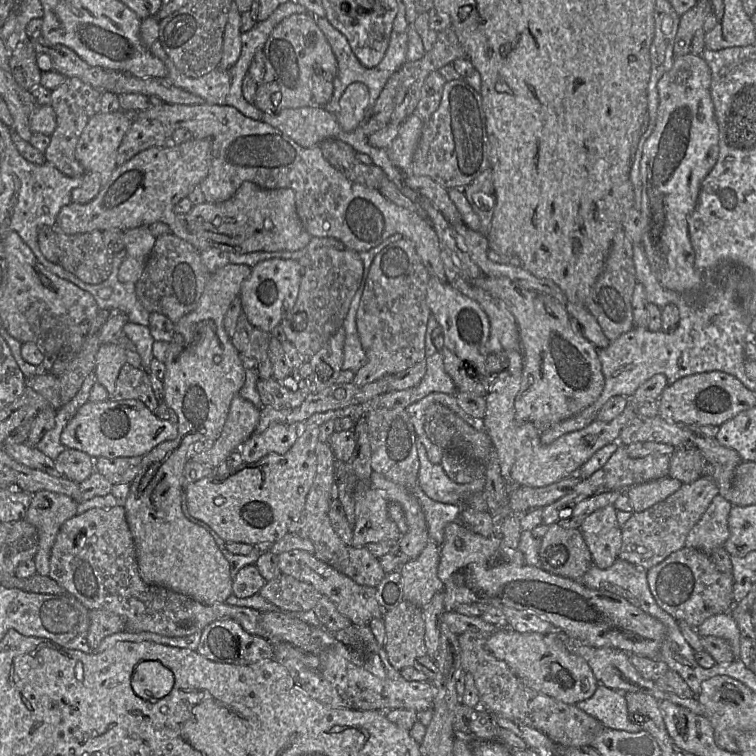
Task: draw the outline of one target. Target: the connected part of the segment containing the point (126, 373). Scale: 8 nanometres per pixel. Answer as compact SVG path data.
M127 363L123 365L110 400L120 401L126 399L140 400L150 411L156 411L159 402L152 389L148 370L134 368Z

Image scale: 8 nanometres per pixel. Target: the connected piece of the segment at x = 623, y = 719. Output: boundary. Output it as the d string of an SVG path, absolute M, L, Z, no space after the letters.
M599 683L595 694L576 704L578 708L593 716L606 728L627 732L642 731L628 711L625 693L610 689Z

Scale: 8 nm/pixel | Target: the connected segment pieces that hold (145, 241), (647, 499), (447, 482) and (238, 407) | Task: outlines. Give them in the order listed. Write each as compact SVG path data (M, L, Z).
M148 226L125 230L123 236L126 256L119 267L118 280L122 283L136 283L144 271L156 237L151 234Z
M670 476L638 483L626 490L634 512L644 511L675 493L682 483Z
M417 435L416 446L420 465L418 485L428 497L442 503L464 505L472 495L483 492L485 477L470 483L457 483L449 478L441 464L430 462Z
M239 394L235 395L230 404L227 420L212 447L199 453L191 453L189 459L217 467L250 438L255 432L259 418L260 408Z

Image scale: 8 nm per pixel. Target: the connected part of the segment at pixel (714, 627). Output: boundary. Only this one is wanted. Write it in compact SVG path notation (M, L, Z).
M730 612L720 613L707 618L699 627L701 637L715 636L726 640L736 659L740 659L740 630Z

